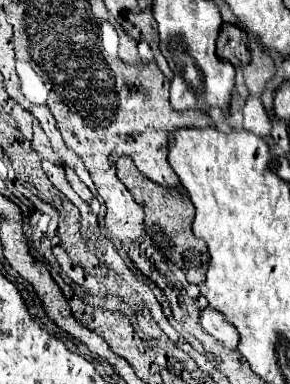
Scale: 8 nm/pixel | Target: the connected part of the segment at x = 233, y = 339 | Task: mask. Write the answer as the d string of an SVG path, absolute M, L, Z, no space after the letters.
M205 308L201 312L199 326L203 326L203 330L207 334L211 334L213 338L217 338L225 348L235 348L237 342L239 342L237 330L223 318L223 314L219 314L213 308Z

